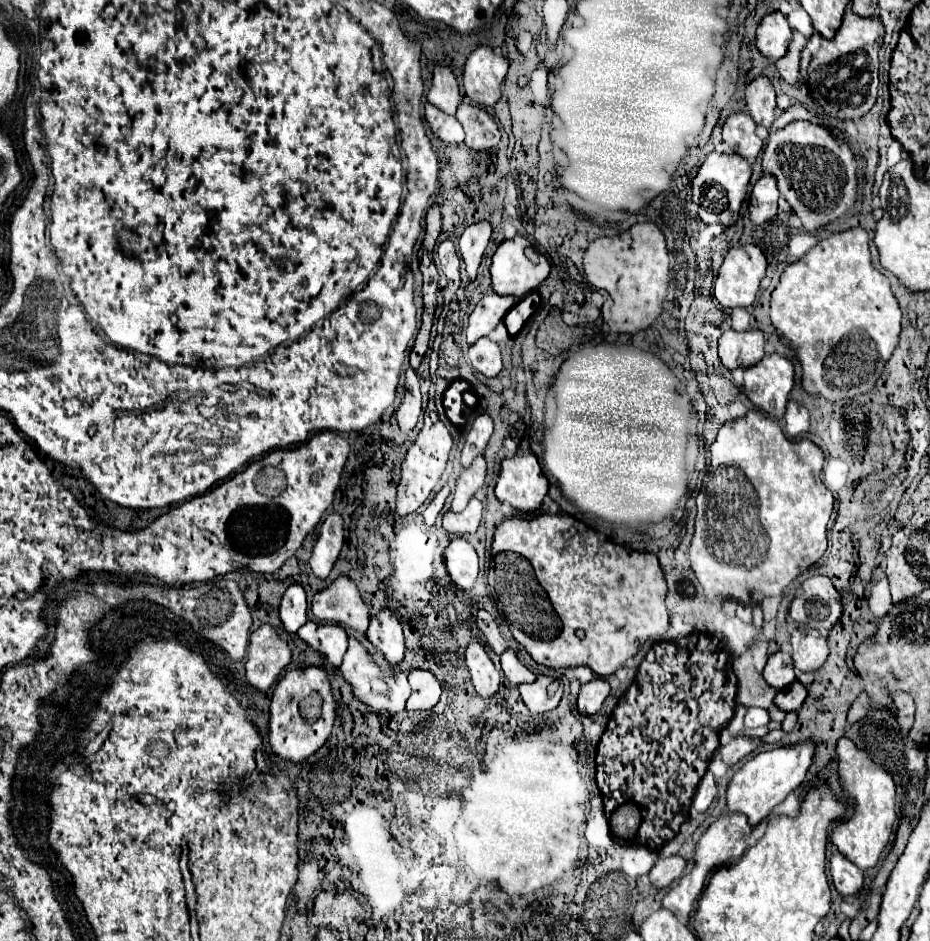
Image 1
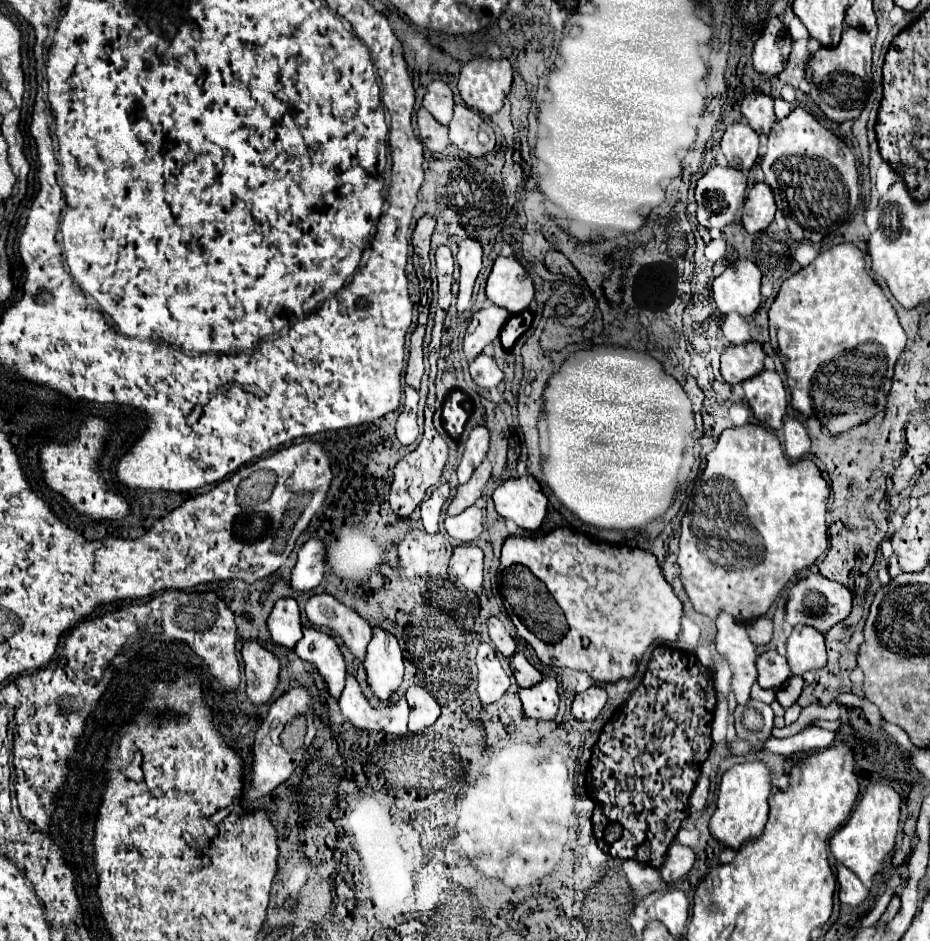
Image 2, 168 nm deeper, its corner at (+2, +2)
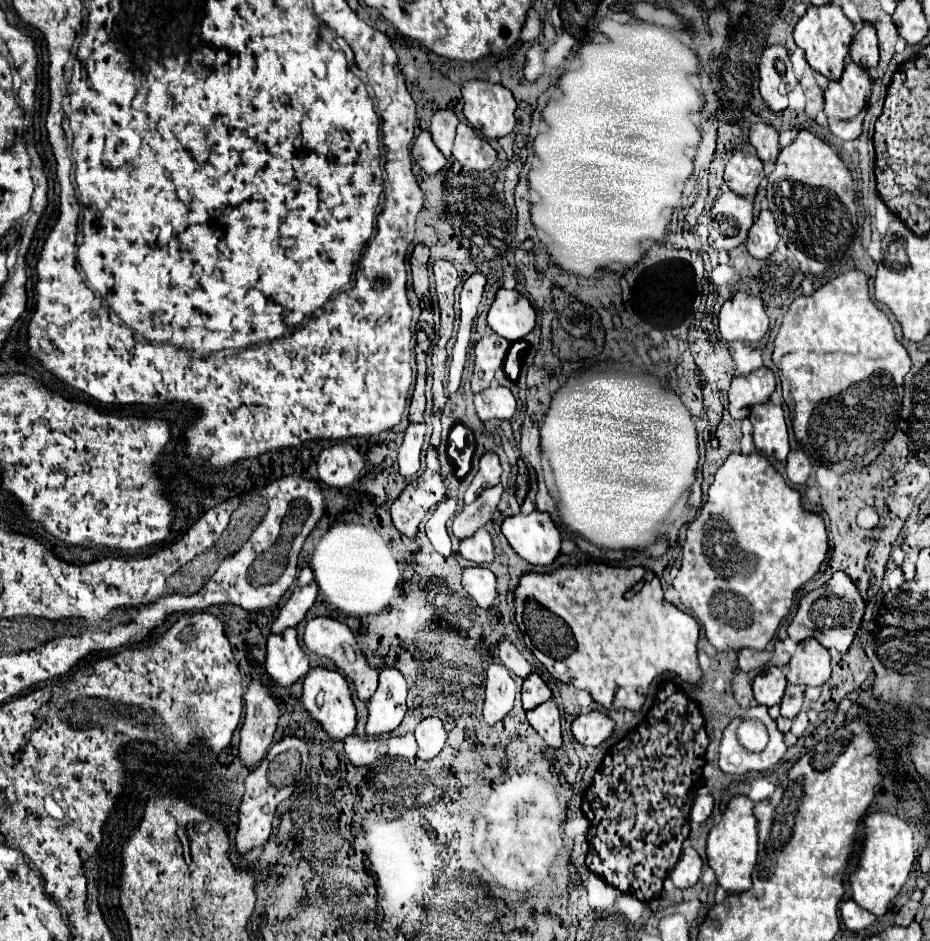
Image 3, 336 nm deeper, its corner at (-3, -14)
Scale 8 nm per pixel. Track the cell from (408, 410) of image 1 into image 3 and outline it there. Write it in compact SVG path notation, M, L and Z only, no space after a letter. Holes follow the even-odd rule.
M409 424L405 432L405 440L399 448L399 472L403 476L417 474L423 436L425 436L425 424Z

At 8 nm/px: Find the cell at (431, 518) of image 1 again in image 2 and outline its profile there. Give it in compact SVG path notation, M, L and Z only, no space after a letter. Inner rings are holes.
M449 485L438 487L428 500L420 506L421 521L428 534L436 534L439 530L439 518L443 504L450 496Z

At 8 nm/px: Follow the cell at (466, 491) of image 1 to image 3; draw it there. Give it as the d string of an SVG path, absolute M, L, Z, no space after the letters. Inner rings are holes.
M501 484L493 486L493 488L487 488L473 504L467 504L463 506L463 510L455 516L453 524L451 524L451 530L457 538L467 538L467 536L473 536L473 532L481 526L485 526L487 520L491 520L495 508L497 508L497 502L501 498Z

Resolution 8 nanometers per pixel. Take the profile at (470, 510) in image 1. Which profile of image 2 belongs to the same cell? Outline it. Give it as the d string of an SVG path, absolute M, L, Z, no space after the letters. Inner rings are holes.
M470 506L468 510L464 510L462 514L458 514L454 518L448 516L444 520L444 526L452 538L456 538L464 544L470 544L470 542L478 540L482 534L482 512L478 506Z

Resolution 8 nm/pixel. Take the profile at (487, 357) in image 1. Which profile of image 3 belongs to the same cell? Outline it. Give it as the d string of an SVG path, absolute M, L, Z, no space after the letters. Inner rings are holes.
M489 386L485 392L475 394L475 408L477 408L477 414L483 422L487 422L491 418L511 418L515 412L515 396L505 386Z

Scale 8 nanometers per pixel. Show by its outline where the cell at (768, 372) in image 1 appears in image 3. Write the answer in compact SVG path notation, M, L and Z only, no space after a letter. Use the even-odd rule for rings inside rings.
M771 400L765 404L757 404L751 408L749 420L753 424L753 442L755 446L765 454L771 456L779 462L785 462L787 454L789 454L789 434L787 434L787 422L785 422L785 412L781 404L773 404Z

